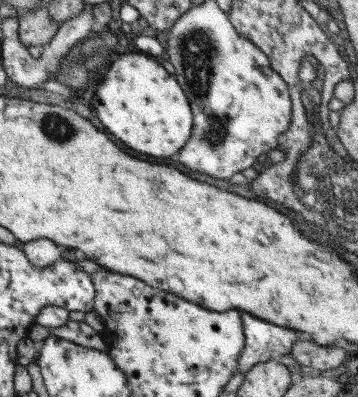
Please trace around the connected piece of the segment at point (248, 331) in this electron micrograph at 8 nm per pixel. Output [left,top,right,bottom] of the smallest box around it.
[236,312,298,372]

